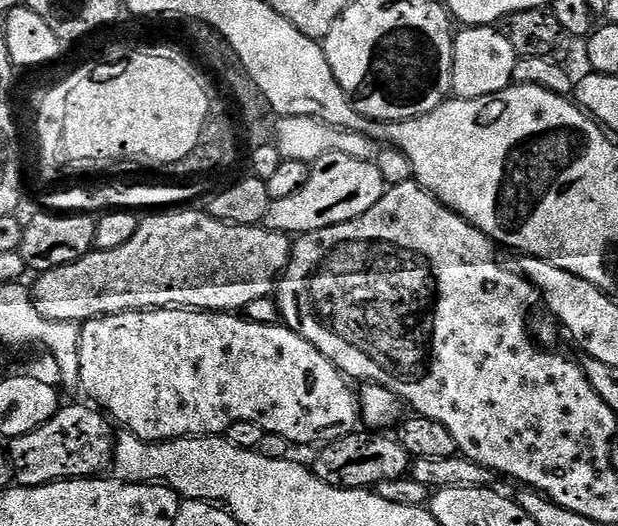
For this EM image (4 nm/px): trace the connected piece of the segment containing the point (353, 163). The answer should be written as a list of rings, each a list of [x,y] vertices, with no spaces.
[[[331,153],[311,162],[311,167],[310,179],[306,179],[306,187],[302,187],[302,191],[287,199],[273,201],[266,211],[263,224],[272,232],[303,235],[353,221],[378,204],[386,191],[382,171],[378,171],[375,163],[370,161]]]

